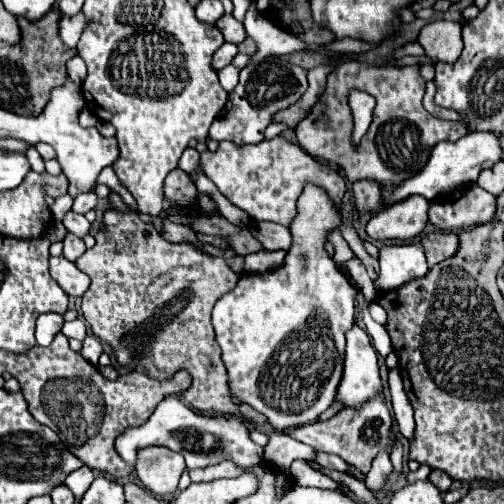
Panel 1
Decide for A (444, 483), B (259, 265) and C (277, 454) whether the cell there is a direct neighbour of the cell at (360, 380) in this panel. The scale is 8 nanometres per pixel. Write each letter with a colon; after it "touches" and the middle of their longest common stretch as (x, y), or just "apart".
A: apart
B: apart
C: apart

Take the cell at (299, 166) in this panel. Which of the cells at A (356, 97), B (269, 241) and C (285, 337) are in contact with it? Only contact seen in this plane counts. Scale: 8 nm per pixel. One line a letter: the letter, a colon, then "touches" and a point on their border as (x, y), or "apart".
A: apart
B: touches (270, 222)
C: touches (301, 192)

